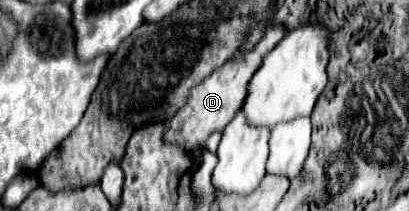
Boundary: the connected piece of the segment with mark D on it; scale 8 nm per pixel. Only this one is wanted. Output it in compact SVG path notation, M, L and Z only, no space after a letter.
M282 25L266 27L264 37L248 53L232 59L224 67L220 67L212 75L208 75L202 83L192 87L188 93L186 105L168 121L166 141L182 143L186 149L192 149L192 147L204 145L210 133L222 131L226 127L226 123L230 123L230 119L234 119L234 115L240 111L240 107L248 95L248 83L250 83L252 75L256 73L256 69L260 67L264 55L270 53L274 49L274 45L278 45L284 39L286 33L288 33L286 27L282 27Z

